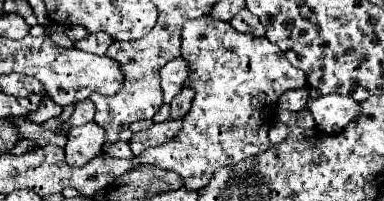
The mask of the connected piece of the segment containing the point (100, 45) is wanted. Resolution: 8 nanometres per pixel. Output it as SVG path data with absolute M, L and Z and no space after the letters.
M98 32L98 34L88 34L86 38L78 40L78 42L76 42L76 48L78 48L78 50L84 50L84 52L90 52L90 54L102 56L102 54L106 54L106 50L108 50L108 46L110 46L112 42L114 42L114 40L112 40L108 34Z

